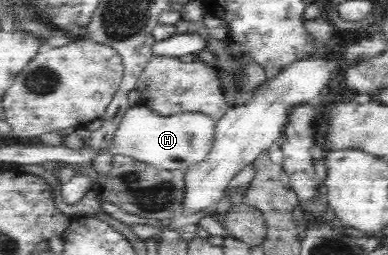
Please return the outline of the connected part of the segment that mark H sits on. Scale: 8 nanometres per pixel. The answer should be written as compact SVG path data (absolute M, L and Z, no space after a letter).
M136 104L128 108L113 136L111 153L129 156L138 162L159 170L179 170L185 174L207 158L211 150L216 120L201 112L179 112L165 116L147 105Z

